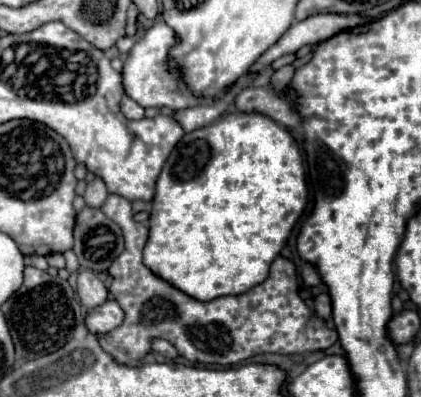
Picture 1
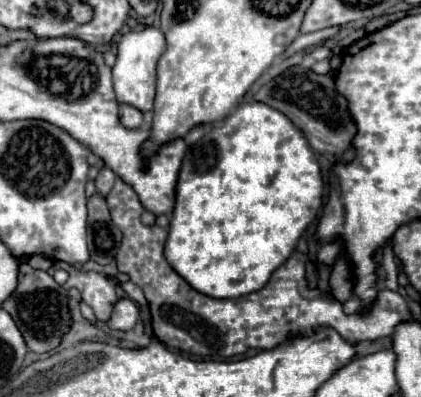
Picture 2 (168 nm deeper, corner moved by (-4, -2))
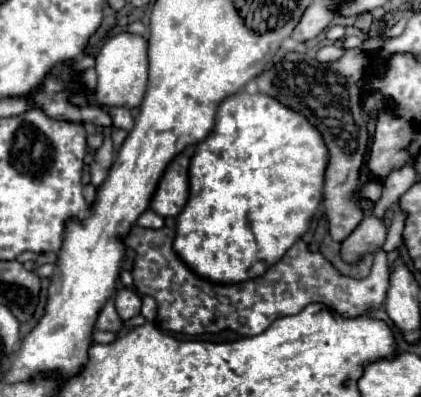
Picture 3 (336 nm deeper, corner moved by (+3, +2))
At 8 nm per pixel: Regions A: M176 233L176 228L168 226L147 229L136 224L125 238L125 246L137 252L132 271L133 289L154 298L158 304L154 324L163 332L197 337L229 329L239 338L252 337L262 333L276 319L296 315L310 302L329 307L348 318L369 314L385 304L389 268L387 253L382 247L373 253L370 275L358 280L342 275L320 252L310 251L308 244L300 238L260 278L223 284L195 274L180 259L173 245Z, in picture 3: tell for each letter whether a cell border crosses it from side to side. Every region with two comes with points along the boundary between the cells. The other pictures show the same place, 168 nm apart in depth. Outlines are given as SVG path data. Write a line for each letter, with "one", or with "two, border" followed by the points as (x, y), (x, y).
A: one

